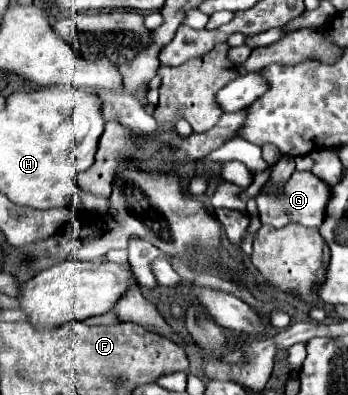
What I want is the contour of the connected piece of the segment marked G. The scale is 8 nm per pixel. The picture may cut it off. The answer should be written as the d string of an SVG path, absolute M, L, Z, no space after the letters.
M294 172L280 188L264 186L256 196L256 206L260 212L260 220L272 224L276 228L288 224L302 224L302 226L320 226L324 220L324 206L330 198L330 188L318 180L310 172Z

